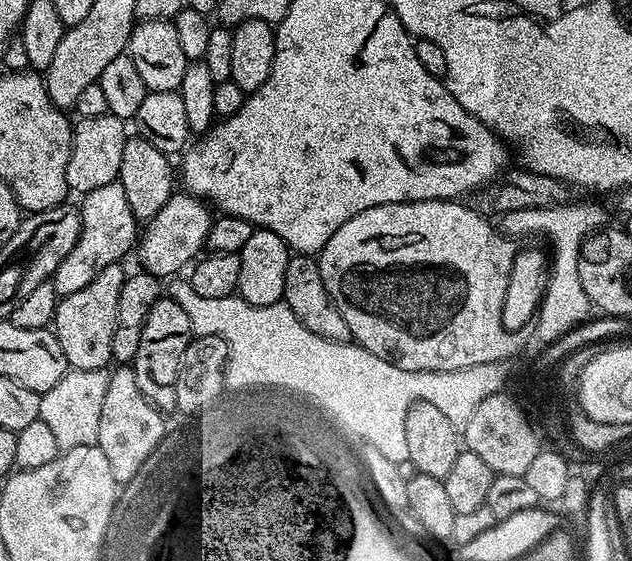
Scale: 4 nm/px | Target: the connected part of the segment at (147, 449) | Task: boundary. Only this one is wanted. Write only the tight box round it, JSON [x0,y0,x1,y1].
[98,367,165,486]

